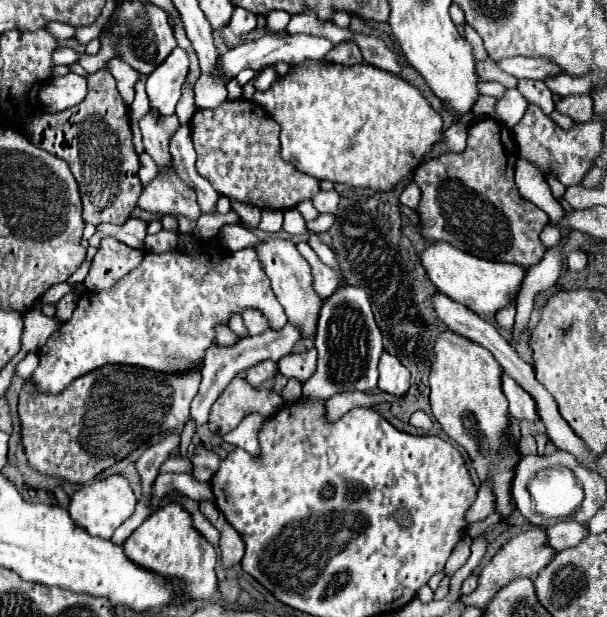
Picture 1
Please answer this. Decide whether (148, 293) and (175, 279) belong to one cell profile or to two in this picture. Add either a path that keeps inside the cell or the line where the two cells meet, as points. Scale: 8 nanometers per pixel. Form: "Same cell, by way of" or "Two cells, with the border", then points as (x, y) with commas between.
Same cell, by way of (149, 296), (160, 277)

